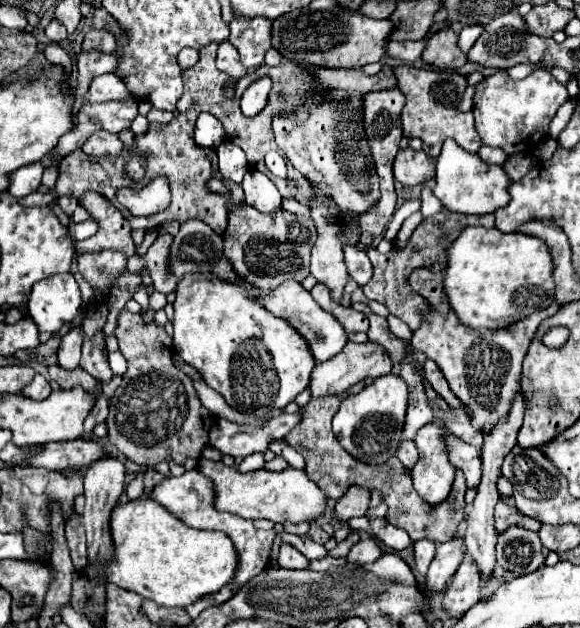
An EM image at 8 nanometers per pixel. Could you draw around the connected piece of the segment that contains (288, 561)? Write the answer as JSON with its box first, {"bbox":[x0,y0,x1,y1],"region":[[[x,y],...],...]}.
{"bbox":[277,544,311,568],"region":[[[283,544],[281,546],[279,560],[277,562],[279,562],[281,568],[309,568],[309,564],[311,564],[299,550],[295,550],[289,544]]]}

